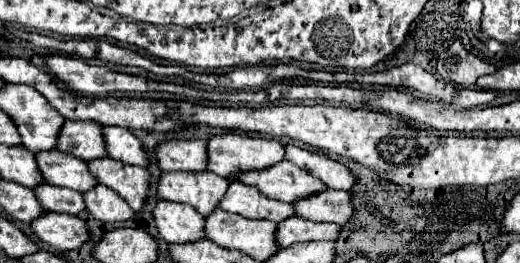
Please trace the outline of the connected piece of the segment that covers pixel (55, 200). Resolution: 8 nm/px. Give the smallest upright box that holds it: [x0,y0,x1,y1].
[33,184,85,216]

